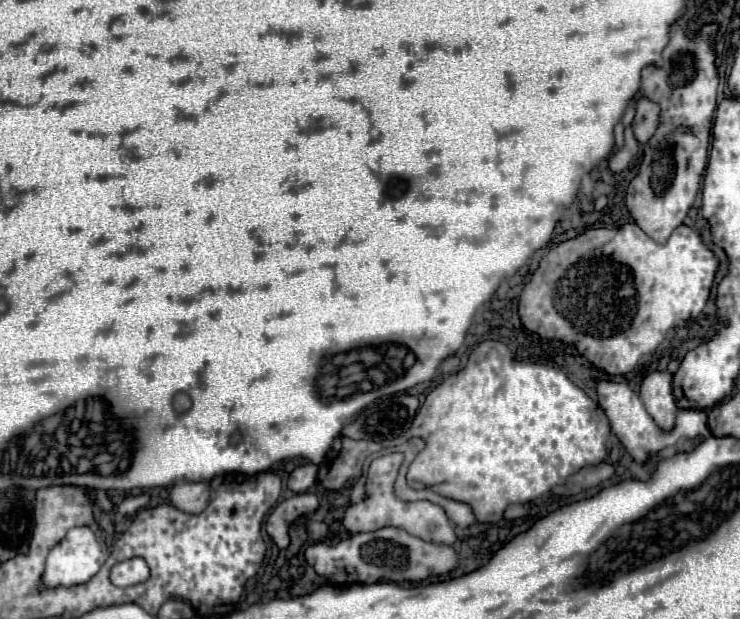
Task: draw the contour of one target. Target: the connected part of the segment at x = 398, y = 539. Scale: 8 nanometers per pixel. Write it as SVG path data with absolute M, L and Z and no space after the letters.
M382 527L372 533L356 533L342 539L338 545L314 543L304 551L306 561L328 583L346 587L352 583L376 583L376 581L408 581L418 583L434 575L446 575L456 567L456 553L450 545L436 545L408 535L404 529Z

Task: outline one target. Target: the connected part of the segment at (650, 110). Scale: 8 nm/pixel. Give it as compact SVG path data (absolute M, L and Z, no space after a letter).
M640 99L636 103L636 117L634 117L632 129L640 143L646 143L654 135L658 127L658 119L660 119L660 107L654 101Z

